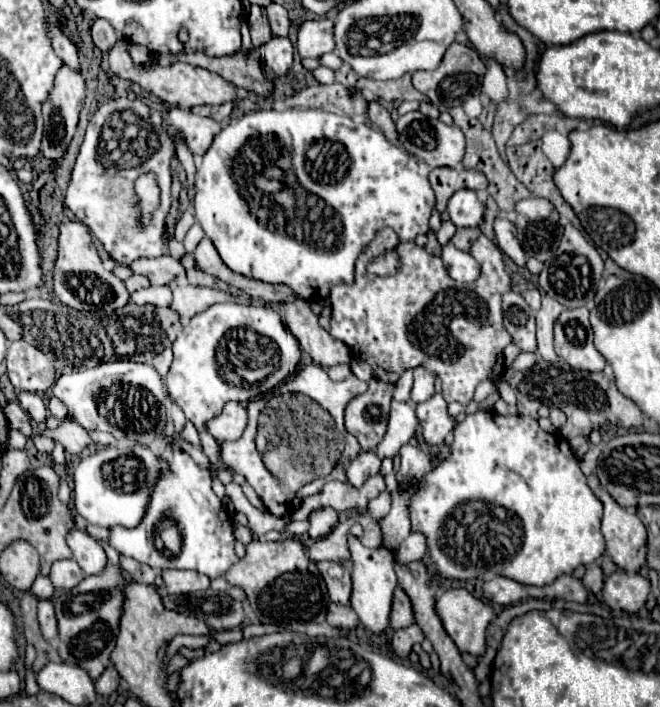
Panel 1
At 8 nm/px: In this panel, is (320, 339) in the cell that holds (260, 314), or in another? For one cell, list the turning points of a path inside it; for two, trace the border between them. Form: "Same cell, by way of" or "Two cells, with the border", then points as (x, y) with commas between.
Two cells, with the border (276, 306), (282, 319), (282, 324), (291, 332), (291, 335), (294, 335), (303, 353)

